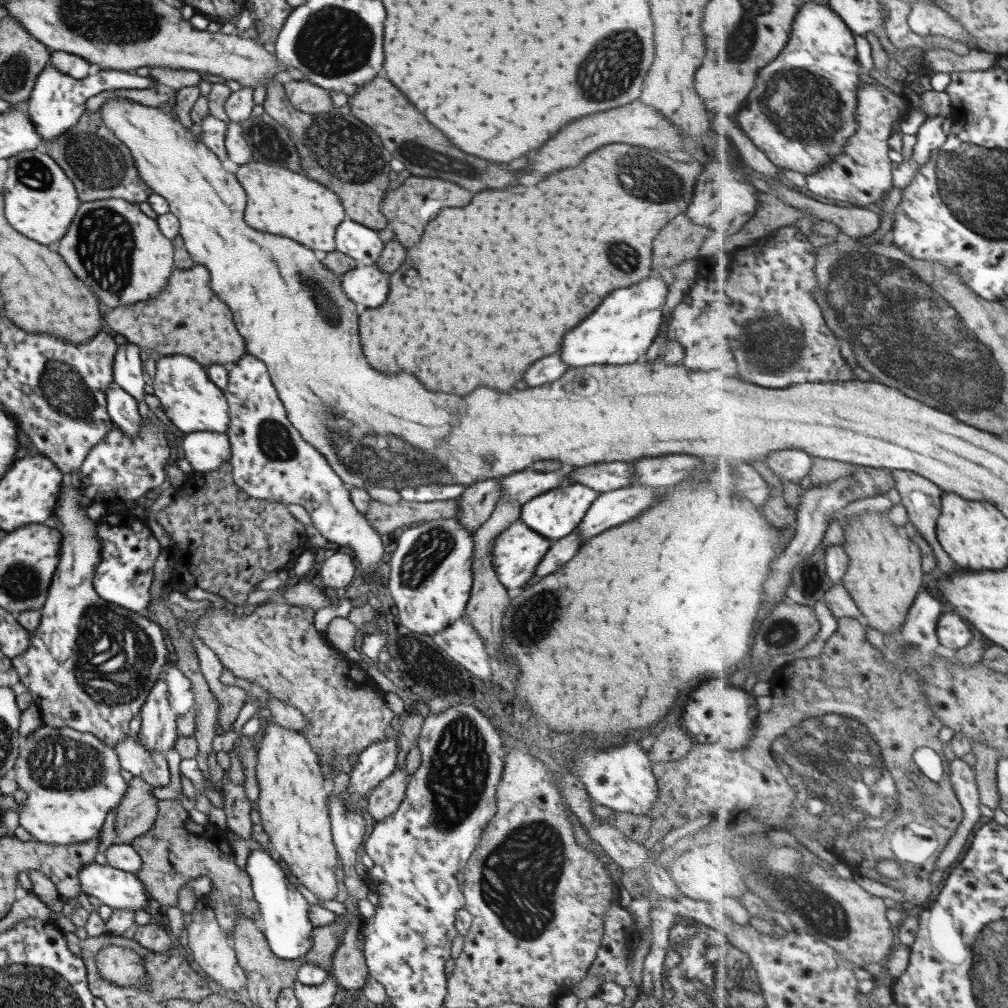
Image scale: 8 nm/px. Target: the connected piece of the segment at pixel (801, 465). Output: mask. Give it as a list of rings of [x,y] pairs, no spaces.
[[[782,450],[764,461],[782,482],[794,484],[800,484],[809,478],[815,463],[814,457],[802,450]]]

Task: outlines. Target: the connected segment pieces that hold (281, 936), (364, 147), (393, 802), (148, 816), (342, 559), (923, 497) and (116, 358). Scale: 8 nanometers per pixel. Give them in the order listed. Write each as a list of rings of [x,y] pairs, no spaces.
[[[254,849],[248,855],[245,872],[250,875],[254,900],[260,909],[259,929],[276,957],[296,961],[311,951],[312,922],[308,917],[308,903],[296,885],[290,883],[288,871],[262,849]]]
[[[272,79],[265,87],[263,108],[288,131],[302,158],[304,174],[338,194],[347,216],[354,222],[377,232],[386,228],[387,220],[381,207],[382,199],[394,178],[390,168],[393,156],[385,149],[380,137],[354,115],[340,113],[335,107],[331,111],[316,114],[298,110],[289,101],[281,80]]]
[[[405,766],[396,768],[388,778],[371,790],[367,800],[367,811],[377,822],[389,817],[401,805],[405,798],[409,775]]]
[[[139,776],[127,782],[128,788],[117,808],[114,832],[118,843],[129,844],[137,836],[152,828],[158,814],[157,802],[152,797],[152,786]]]
[[[331,549],[321,558],[316,574],[322,577],[323,586],[328,591],[341,593],[352,582],[354,572],[354,558]]]
[[[895,471],[896,491],[903,496],[910,520],[925,534],[936,550],[944,574],[960,570],[956,560],[944,550],[938,540],[938,523],[943,511],[945,491],[932,480],[914,471]]]
[[[127,341],[117,346],[116,354],[113,356],[112,372],[113,381],[137,402],[144,398],[145,369],[137,344]]]

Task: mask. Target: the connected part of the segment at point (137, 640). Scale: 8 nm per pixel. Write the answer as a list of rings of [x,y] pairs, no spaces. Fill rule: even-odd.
[[[65,480],[51,516],[58,522],[56,529],[63,534],[60,561],[41,608],[38,628],[30,637],[30,646],[24,654],[11,658],[11,662],[32,695],[33,703],[41,710],[44,724],[93,734],[106,746],[115,748],[129,734],[130,720],[141,713],[150,690],[168,666],[171,646],[159,624],[136,611],[115,606],[95,591],[93,578],[95,566],[102,562],[102,545],[95,533],[96,520],[82,511],[84,508],[78,503],[80,497],[80,492]]]

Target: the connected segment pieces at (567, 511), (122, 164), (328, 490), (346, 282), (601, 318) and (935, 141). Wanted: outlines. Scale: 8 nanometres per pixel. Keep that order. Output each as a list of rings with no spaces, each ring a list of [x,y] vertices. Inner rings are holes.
[[[577,483],[572,485],[565,484],[525,502],[521,506],[521,521],[528,528],[554,543],[560,538],[564,538],[567,534],[574,532],[578,523],[590,508],[591,502],[594,502],[597,496],[600,496],[600,494],[589,487]]]
[[[85,111],[72,128],[54,140],[44,141],[42,147],[73,182],[82,203],[96,199],[123,198],[139,204],[147,202],[148,197],[154,193],[140,178],[130,149],[103,123],[99,111]]]
[[[242,356],[240,360],[228,366],[228,382],[223,390],[228,401],[230,412],[230,428],[228,428],[228,441],[231,448],[232,479],[234,483],[254,499],[270,499],[279,503],[300,504],[310,515],[316,530],[324,536],[330,546],[352,546],[356,558],[362,562],[366,578],[376,578],[380,574],[379,564],[386,553],[383,539],[375,528],[360,514],[350,498],[348,486],[335,474],[333,468],[325,461],[325,457],[308,445],[298,430],[292,426],[287,418],[286,409],[272,384],[267,366],[262,364],[255,356]]]
[[[363,264],[340,276],[344,294],[356,304],[359,309],[376,308],[386,302],[390,284],[388,273],[379,269],[377,264]]]
[[[655,273],[636,286],[630,286],[628,290],[622,288],[610,292],[586,320],[566,332],[564,352],[560,352],[560,360],[564,360],[570,367],[618,366],[642,361],[660,330],[668,294],[669,287]]]
[[[942,115],[929,118],[920,129],[918,142],[914,147],[914,159],[918,164],[928,164],[932,153],[947,143],[949,134],[944,128],[947,119]]]

